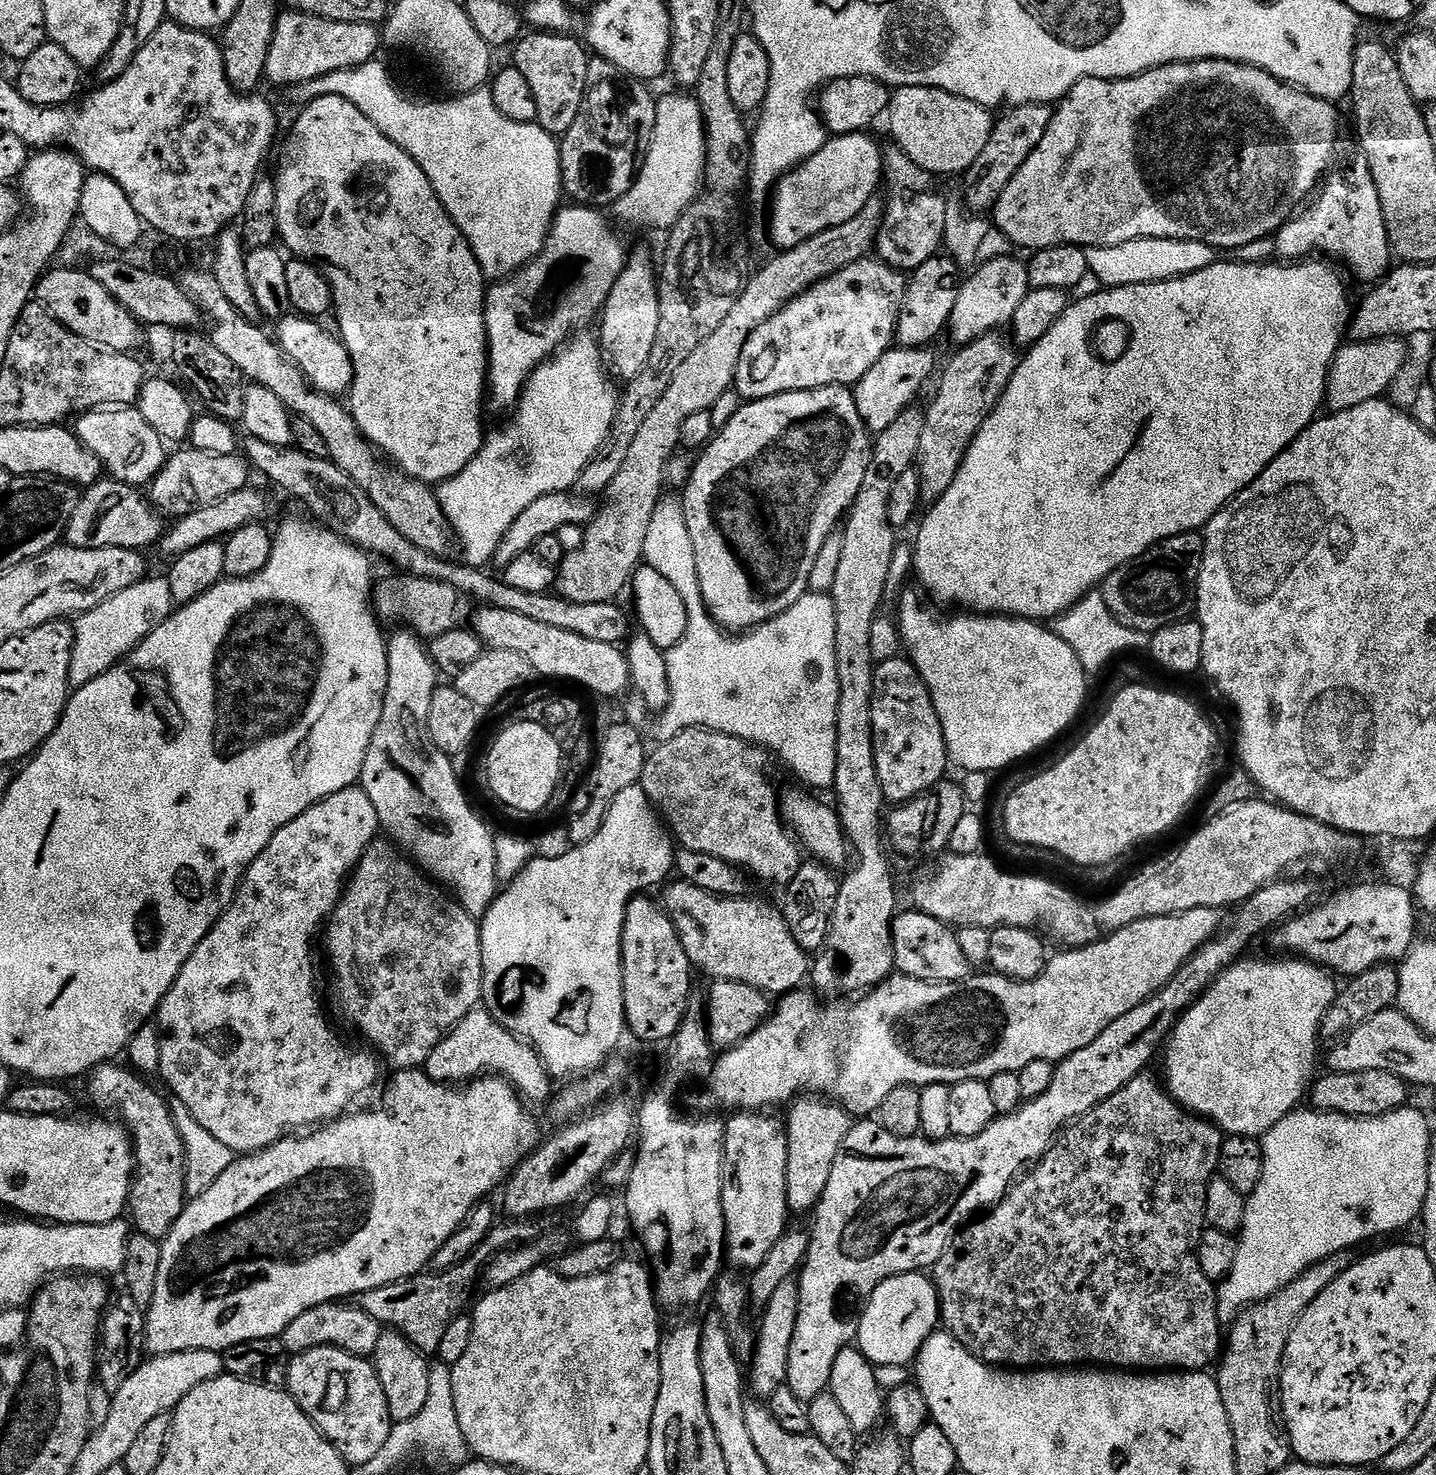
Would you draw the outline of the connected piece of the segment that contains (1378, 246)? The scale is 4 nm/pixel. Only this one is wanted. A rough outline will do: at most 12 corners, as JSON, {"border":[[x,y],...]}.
{"border":[[1363,158],[1329,171],[1276,231],[1276,256],[1325,252],[1379,281],[1394,253]]}

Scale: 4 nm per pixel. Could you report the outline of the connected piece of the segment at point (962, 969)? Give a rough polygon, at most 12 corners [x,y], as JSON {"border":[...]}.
{"border":[[901,911],[892,922],[899,975],[956,984],[970,965],[956,932]]}

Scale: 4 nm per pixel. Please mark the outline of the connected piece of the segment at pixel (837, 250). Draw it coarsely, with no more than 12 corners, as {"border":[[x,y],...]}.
{"border":[[875,199],[751,273],[682,362],[565,555],[555,591],[613,602],[641,567],[682,422],[733,387],[746,338],[873,251]]}

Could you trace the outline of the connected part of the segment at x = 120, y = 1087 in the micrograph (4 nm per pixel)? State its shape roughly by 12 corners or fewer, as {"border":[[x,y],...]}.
{"border":[[131,1067],[87,1077],[101,1113],[130,1130],[127,1211],[160,1242],[184,1213],[184,1139]]}

